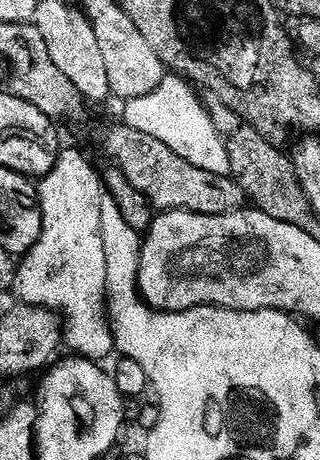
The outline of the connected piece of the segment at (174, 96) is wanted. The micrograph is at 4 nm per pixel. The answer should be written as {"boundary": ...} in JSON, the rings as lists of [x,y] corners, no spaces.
{"boundary":[[[175,73],[164,74],[156,91],[122,104],[122,122],[140,133],[149,133],[149,137],[157,137],[157,141],[165,141],[173,153],[185,157],[185,161],[197,165],[197,169],[205,169],[205,173],[230,175],[229,153],[225,153],[223,138],[213,125],[204,100],[199,100],[194,90],[196,88],[186,78]]]}

